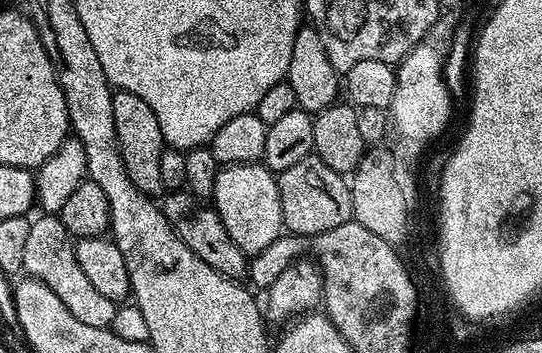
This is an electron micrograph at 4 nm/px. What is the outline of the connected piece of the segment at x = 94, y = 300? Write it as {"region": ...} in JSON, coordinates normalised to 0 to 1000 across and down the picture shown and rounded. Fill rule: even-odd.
{"region":[[[77,603],[57,623],[52,643],[52,680],[44,688],[44,773],[50,785],[63,785],[81,813],[92,816],[98,830],[162,926],[185,926],[201,932],[207,915],[207,892],[214,892],[218,864],[207,847],[199,847],[185,824],[177,824],[162,788],[155,782],[155,765],[148,745],[140,745],[140,711],[133,666],[118,643],[113,612],[96,603]]]}

